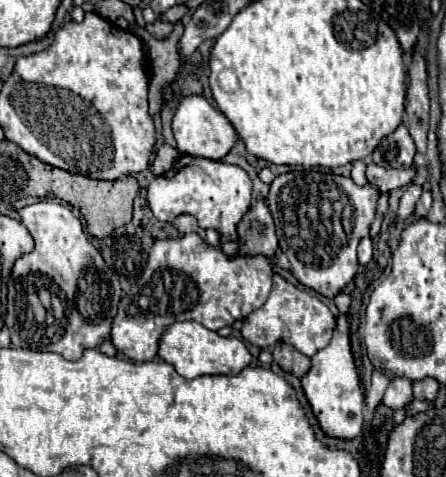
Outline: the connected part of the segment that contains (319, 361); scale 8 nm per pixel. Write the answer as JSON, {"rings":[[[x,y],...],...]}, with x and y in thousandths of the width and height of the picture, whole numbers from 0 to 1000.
{"rings":[[[771,658],[758,662],[758,679],[749,688],[749,704],[740,721],[709,738],[700,746],[700,771],[691,776],[686,788],[677,788],[677,818],[682,830],[722,897],[722,906],[740,918],[758,922],[794,922],[816,885],[816,818],[812,801],[794,763],[789,730],[785,730],[785,700],[780,700],[780,671]]]}

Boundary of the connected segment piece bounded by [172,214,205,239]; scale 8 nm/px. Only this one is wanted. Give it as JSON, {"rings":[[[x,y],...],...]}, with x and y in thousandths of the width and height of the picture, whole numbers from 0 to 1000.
{"rings":[[[426,449],[399,453],[386,470],[404,482],[404,491],[417,491],[417,486],[444,486],[444,491],[460,501],[460,482],[453,482],[453,478],[444,474],[444,465],[435,461],[435,453],[426,453]]]}

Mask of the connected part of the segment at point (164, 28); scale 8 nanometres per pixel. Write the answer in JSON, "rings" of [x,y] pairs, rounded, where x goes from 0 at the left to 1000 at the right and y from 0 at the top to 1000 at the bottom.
{"rings":[[[350,42],[345,50],[332,50],[332,55],[327,55],[327,63],[332,63],[350,84],[363,84],[363,80],[372,80],[372,75],[386,67],[386,50]]]}

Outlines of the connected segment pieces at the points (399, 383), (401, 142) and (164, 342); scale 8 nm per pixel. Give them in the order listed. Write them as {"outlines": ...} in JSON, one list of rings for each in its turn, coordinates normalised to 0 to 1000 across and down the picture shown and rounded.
{"outlines":[[[[883,792],[861,826],[861,847],[874,860],[897,860],[906,851],[915,851],[928,839],[924,830],[924,801],[915,801],[910,792]]],[[[897,264],[848,302],[848,310],[834,323],[834,340],[861,352],[910,356],[924,348],[928,323],[933,323],[928,294],[919,289],[910,264]]],[[[430,671],[426,675],[395,675],[372,688],[372,696],[359,713],[354,746],[368,759],[386,763],[395,771],[395,780],[413,792],[439,792],[439,788],[457,788],[457,784],[529,788],[534,780],[556,771],[565,759],[565,746],[543,713],[520,709],[520,704],[498,709],[484,696],[462,692],[453,679],[430,675]]]]}

